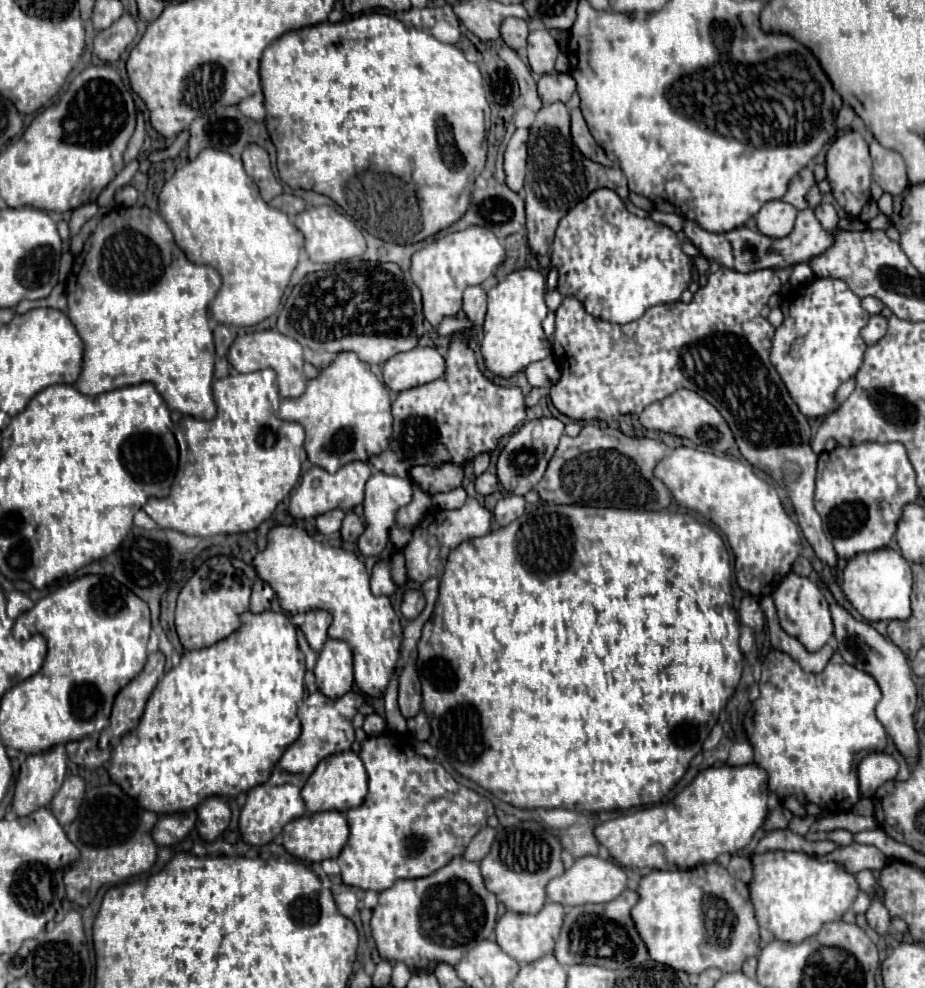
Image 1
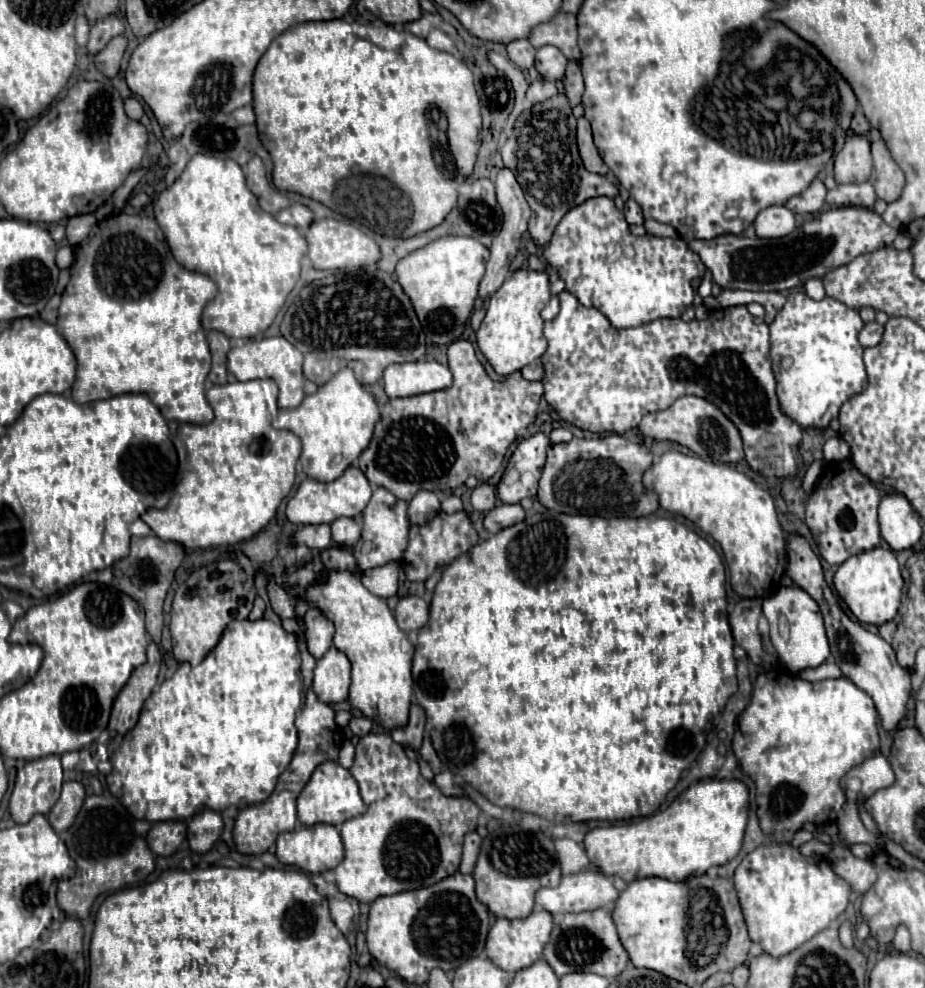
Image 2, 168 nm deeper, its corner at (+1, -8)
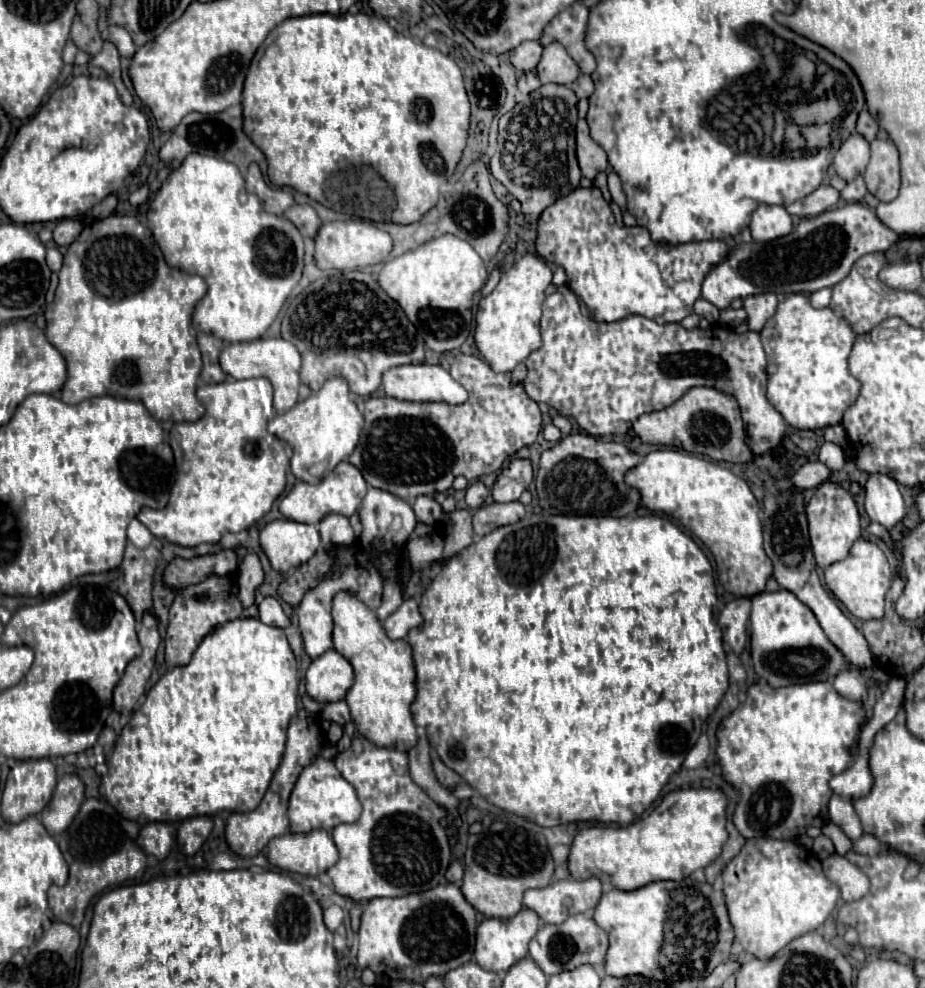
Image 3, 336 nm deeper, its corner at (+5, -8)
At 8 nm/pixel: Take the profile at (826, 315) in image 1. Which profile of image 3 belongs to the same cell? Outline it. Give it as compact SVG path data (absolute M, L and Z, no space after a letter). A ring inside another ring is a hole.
M790 294L760 332L768 356L768 400L792 428L818 430L834 426L858 398L860 386L846 364L854 330L830 308L816 310L808 294Z

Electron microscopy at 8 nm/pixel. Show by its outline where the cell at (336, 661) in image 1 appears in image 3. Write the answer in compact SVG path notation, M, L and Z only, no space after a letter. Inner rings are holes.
M328 650L322 656L314 658L306 670L306 692L322 704L342 700L352 684L352 664L336 650Z

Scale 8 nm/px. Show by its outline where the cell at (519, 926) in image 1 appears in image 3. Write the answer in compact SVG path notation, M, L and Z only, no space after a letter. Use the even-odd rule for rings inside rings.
M522 908L516 916L498 920L498 918L486 918L478 928L476 928L476 946L474 946L474 958L482 968L492 970L492 972L506 972L512 964L522 960L528 954L528 942L536 936L540 926L540 918L534 910Z

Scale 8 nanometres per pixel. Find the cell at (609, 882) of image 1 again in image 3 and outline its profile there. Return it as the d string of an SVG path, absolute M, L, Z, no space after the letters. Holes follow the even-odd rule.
M598 878L588 880L558 880L540 890L524 892L524 906L534 910L546 924L562 924L566 916L584 914L594 916L594 906L602 896L602 884Z

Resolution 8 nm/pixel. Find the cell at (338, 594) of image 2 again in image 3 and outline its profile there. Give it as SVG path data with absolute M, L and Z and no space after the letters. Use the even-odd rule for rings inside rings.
M338 592L332 606L332 618L334 650L352 664L356 676L354 686L346 694L346 704L358 734L380 748L408 752L418 742L410 714L410 704L416 696L416 670L410 644L406 640L390 640L374 612L370 612L350 592Z

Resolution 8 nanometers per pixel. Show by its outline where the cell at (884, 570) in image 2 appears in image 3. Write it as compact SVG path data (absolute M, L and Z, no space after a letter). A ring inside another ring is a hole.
M858 538L850 554L844 560L828 566L824 572L824 580L830 592L848 608L850 614L854 614L860 620L874 620L874 618L880 620L884 616L884 596L890 588L892 576L894 572L884 552L874 542L864 540L864 538Z

